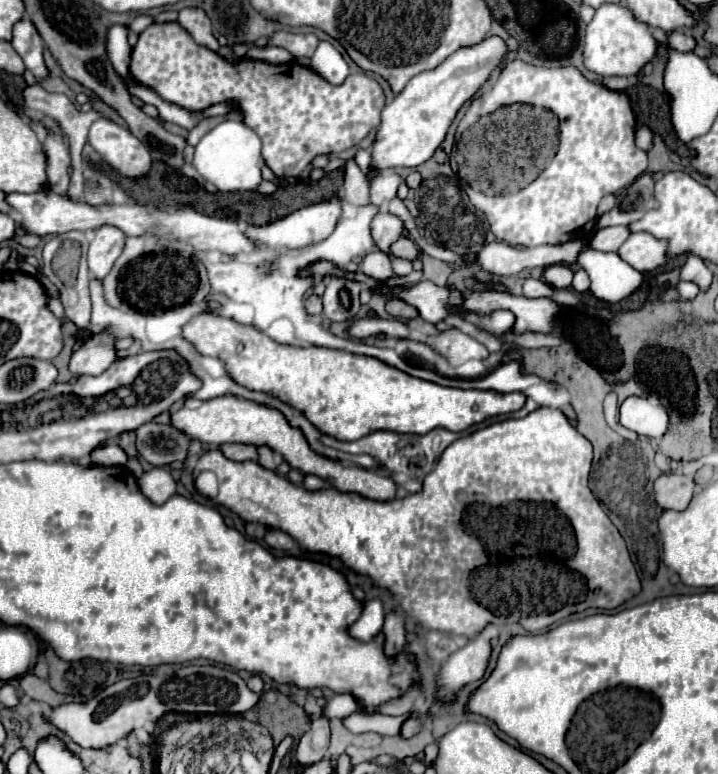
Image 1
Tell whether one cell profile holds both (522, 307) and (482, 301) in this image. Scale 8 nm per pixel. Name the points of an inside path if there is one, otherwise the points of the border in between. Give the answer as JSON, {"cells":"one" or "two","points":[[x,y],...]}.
{"cells":"one","points":[[502,300]]}

